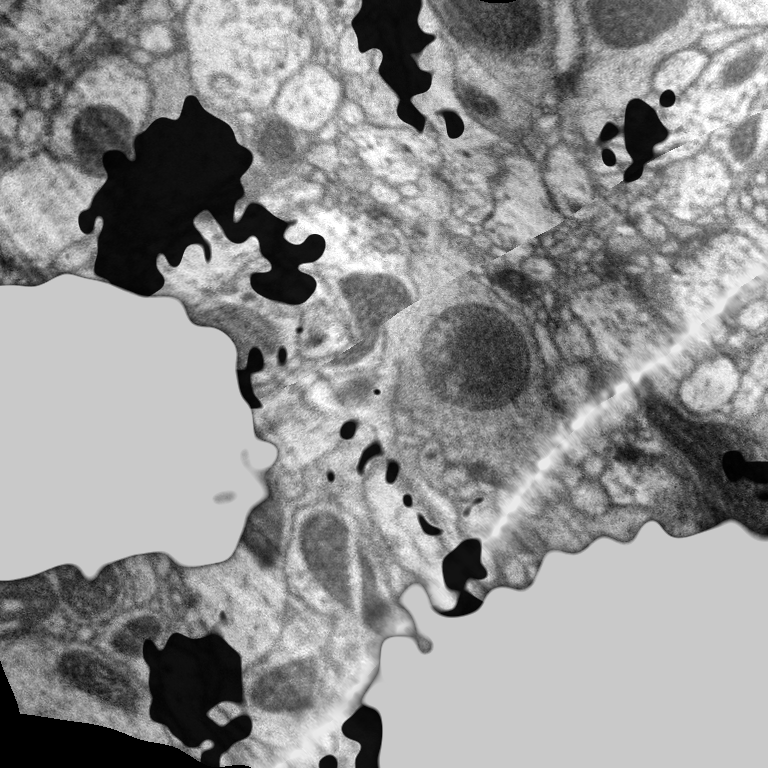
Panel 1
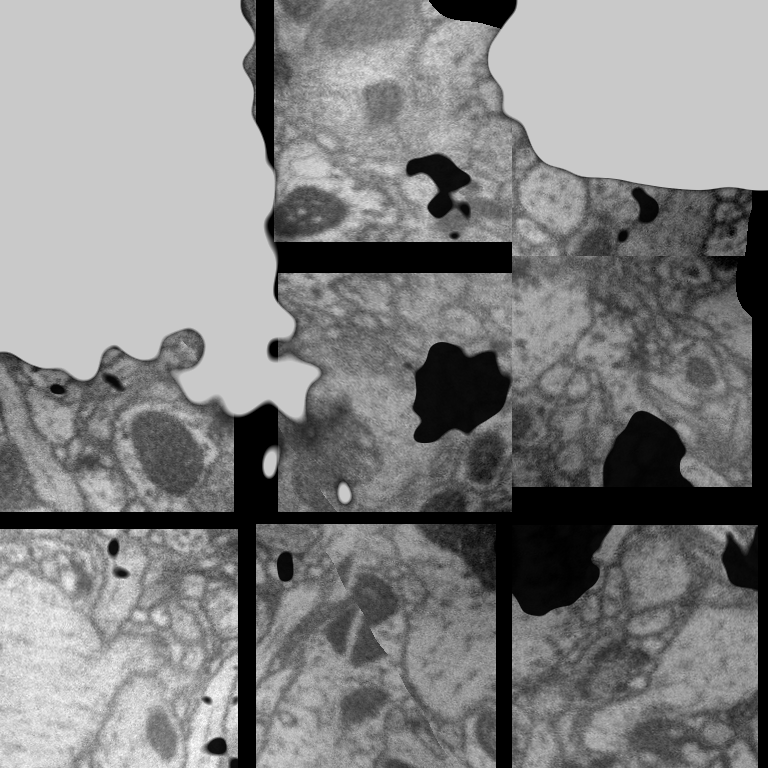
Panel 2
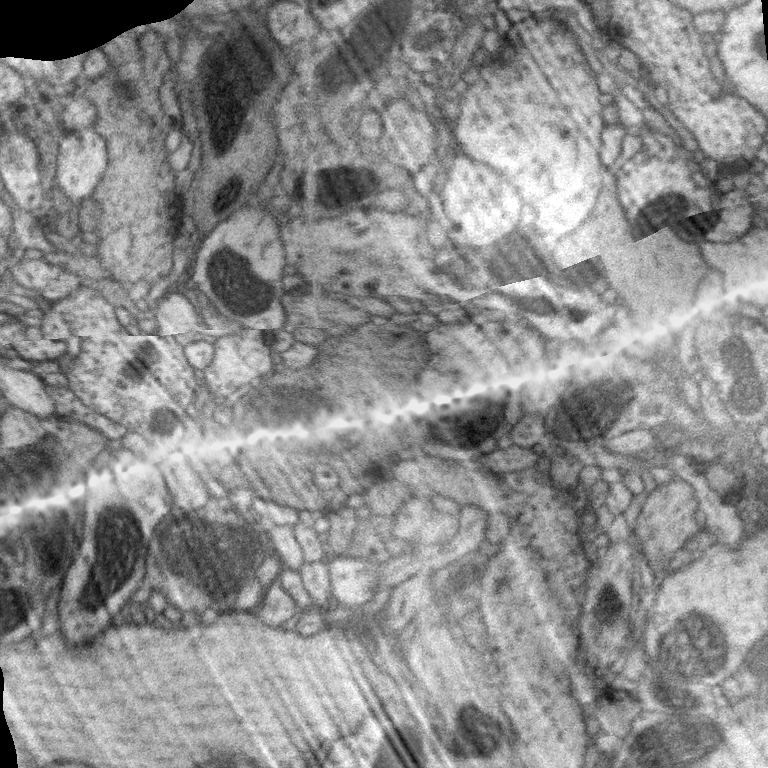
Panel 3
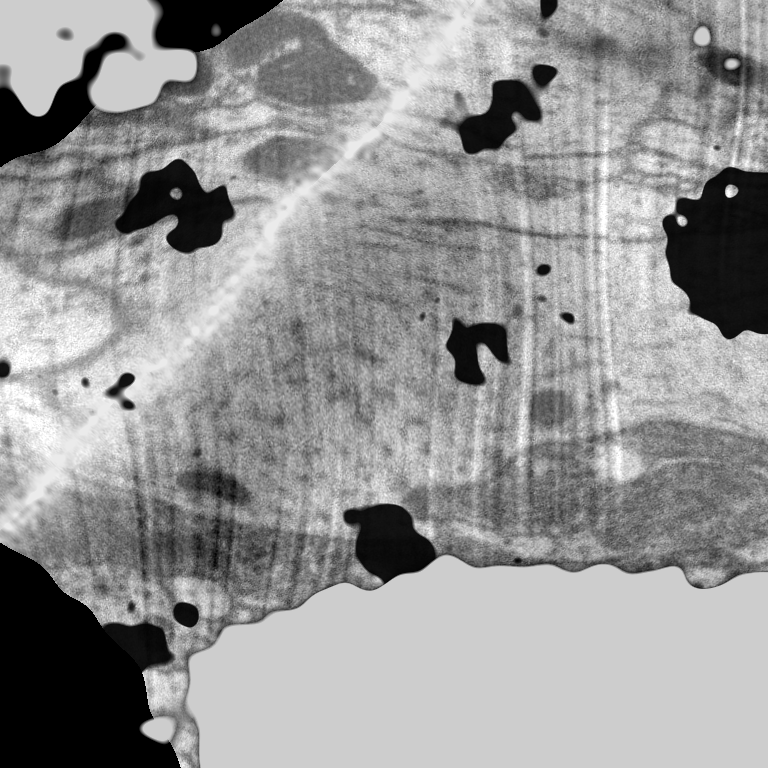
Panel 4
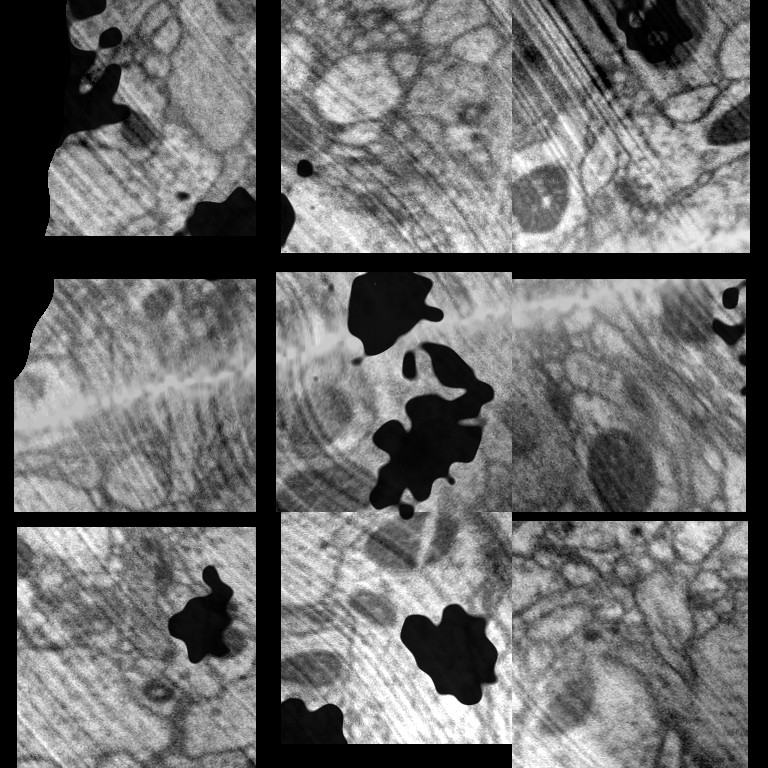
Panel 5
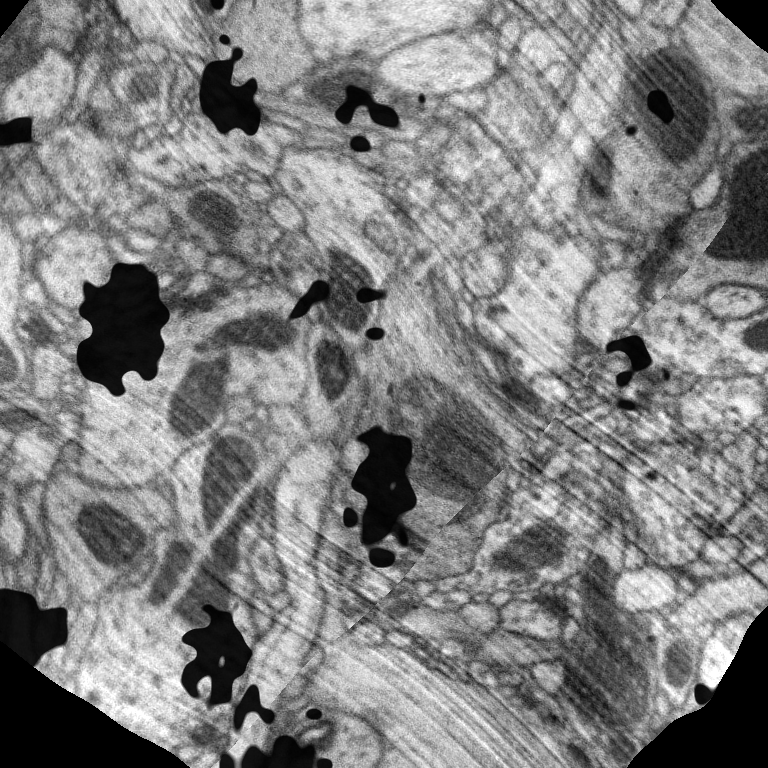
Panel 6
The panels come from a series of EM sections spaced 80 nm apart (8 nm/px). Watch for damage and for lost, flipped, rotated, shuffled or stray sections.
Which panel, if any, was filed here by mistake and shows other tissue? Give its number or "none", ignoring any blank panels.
4

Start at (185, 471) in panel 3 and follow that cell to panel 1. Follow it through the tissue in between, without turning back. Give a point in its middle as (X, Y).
(591, 501)

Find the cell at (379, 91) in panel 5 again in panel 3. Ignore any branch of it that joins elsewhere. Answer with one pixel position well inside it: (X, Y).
(484, 206)

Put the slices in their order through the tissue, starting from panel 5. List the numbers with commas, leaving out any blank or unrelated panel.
5, 2, 6, 1, 3

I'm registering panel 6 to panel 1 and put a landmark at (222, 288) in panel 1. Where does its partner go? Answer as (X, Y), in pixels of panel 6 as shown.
(225, 175)

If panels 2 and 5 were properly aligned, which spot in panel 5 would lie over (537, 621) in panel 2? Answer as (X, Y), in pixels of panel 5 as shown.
(222, 554)

